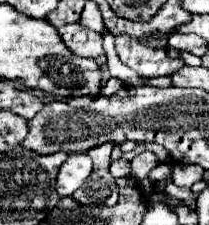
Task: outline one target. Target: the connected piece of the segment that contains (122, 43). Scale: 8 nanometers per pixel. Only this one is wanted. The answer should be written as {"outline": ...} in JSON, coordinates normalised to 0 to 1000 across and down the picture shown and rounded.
{"outline":[[[555,164],[574,253],[632,298],[670,342],[775,342],[823,333],[880,289],[871,262],[823,262],[785,218],[727,218],[670,182],[612,164]]]}

